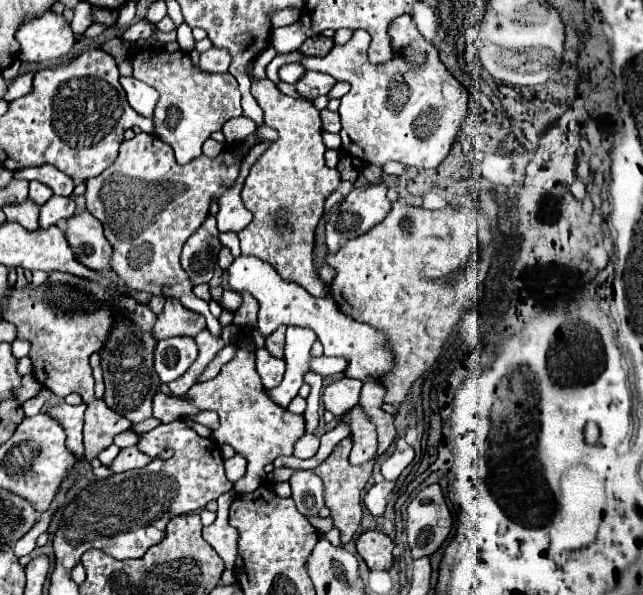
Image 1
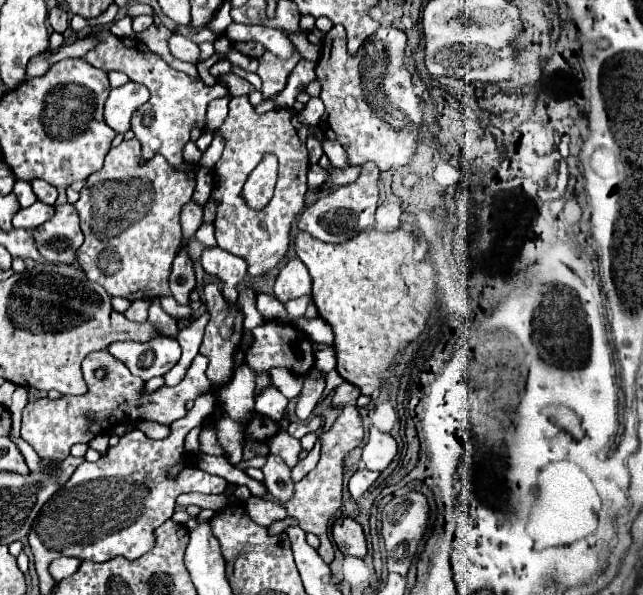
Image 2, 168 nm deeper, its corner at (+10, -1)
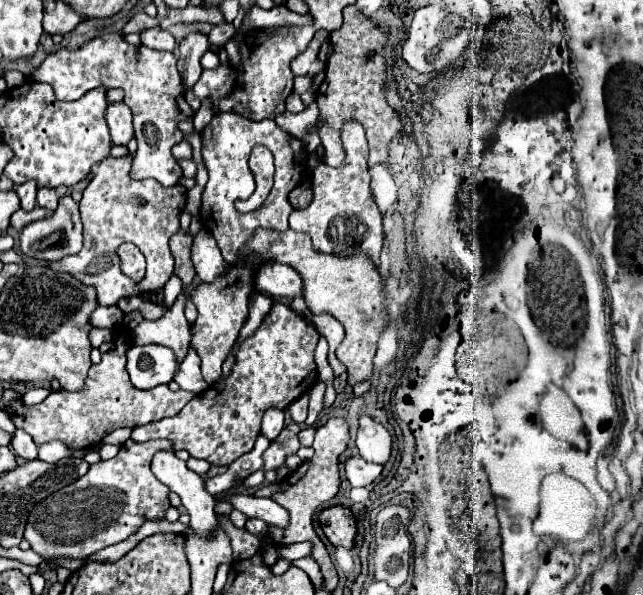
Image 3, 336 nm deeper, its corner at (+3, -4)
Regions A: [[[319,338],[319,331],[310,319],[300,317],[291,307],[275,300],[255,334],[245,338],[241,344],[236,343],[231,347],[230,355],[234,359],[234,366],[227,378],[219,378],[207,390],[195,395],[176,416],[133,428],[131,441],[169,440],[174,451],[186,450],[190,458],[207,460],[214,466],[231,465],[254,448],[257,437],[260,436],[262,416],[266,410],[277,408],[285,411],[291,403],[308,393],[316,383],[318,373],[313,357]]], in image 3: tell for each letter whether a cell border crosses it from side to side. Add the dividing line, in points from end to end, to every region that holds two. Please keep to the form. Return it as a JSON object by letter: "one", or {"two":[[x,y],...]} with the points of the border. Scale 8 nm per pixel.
{"A":"one"}

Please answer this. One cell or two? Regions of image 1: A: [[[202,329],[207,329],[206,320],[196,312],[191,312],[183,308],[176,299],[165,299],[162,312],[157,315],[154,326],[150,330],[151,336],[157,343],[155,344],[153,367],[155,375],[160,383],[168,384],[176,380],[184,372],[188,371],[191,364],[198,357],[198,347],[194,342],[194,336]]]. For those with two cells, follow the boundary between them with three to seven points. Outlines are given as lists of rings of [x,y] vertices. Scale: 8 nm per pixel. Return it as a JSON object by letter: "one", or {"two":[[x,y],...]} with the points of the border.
{"A":{"two":[[192,337],[188,335],[175,335],[157,341]]}}

